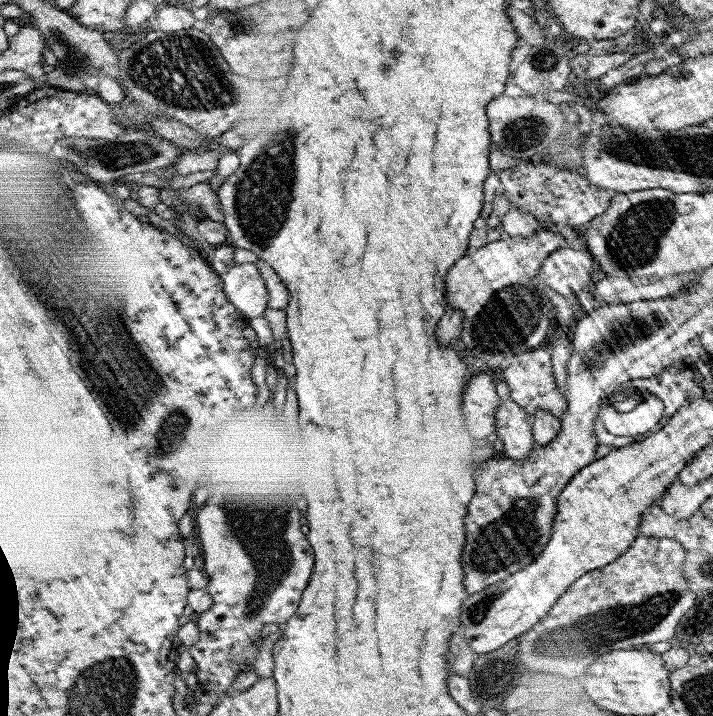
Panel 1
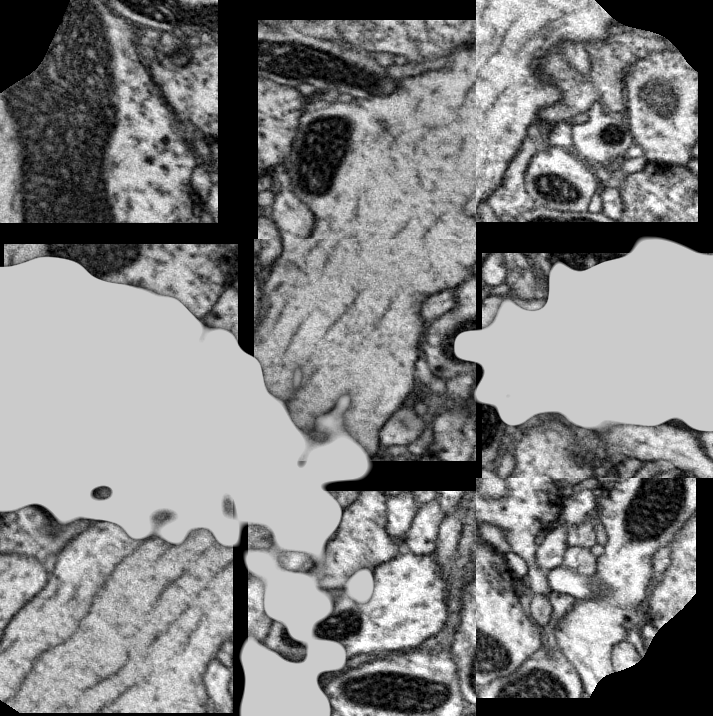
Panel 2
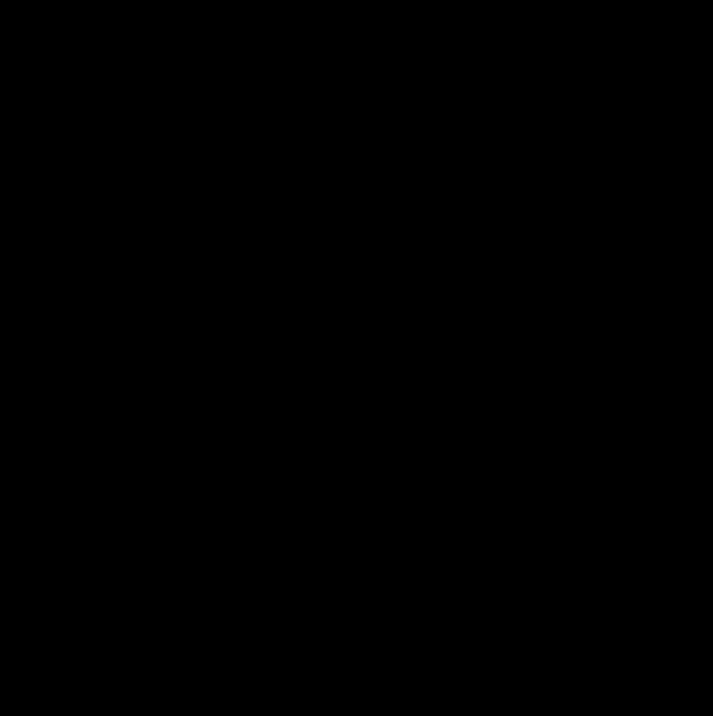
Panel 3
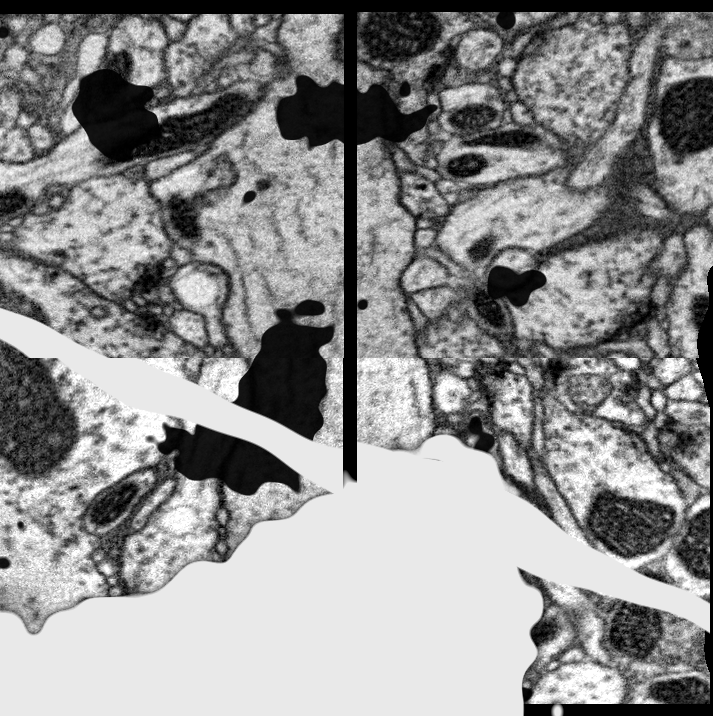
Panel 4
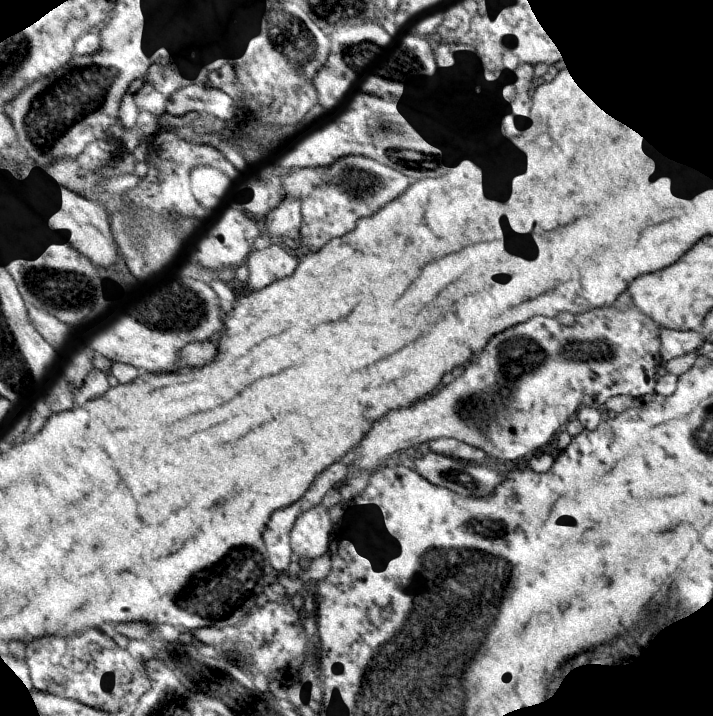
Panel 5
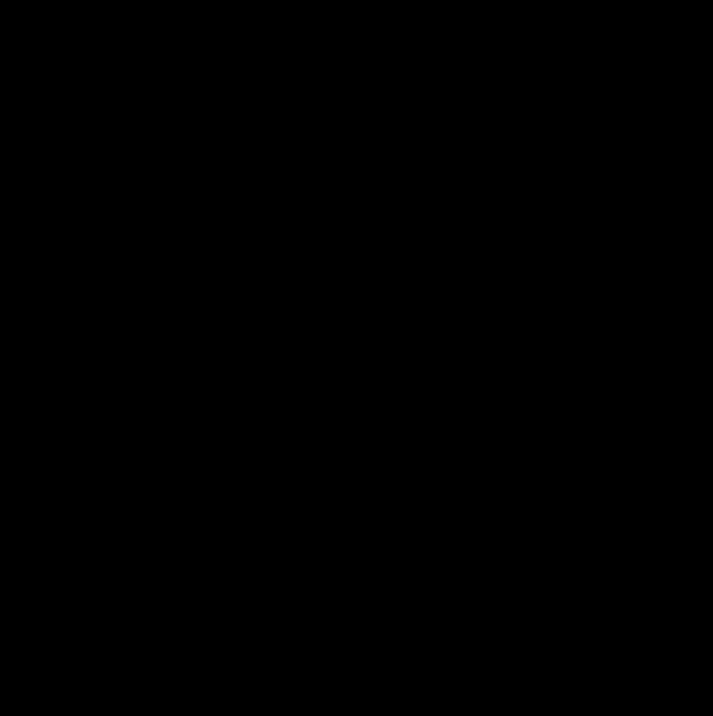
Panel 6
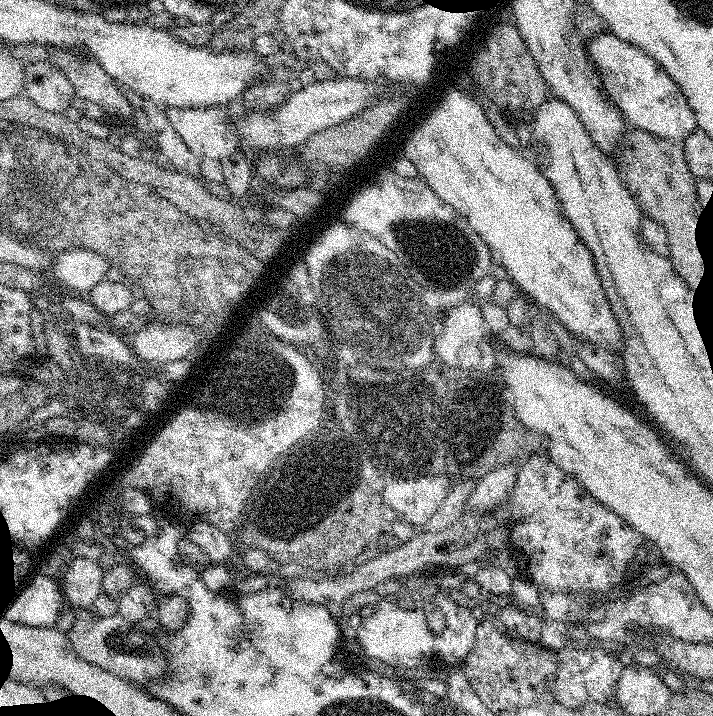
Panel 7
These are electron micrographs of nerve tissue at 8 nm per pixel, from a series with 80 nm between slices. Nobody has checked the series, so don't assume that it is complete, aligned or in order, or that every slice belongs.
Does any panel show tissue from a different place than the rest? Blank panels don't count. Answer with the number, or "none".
7

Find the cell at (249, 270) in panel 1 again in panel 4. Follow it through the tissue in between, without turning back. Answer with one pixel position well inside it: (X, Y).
(188, 326)

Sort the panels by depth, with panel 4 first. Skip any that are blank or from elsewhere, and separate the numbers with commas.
4, 2, 5, 1

